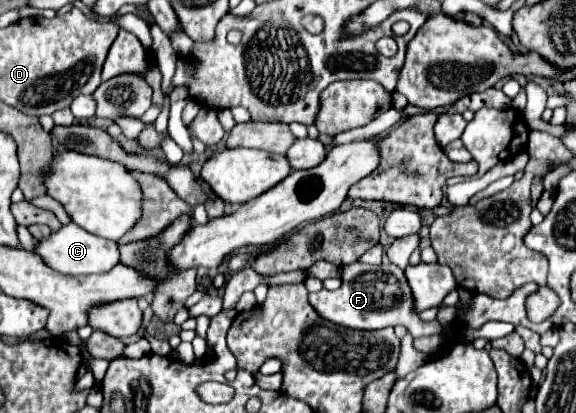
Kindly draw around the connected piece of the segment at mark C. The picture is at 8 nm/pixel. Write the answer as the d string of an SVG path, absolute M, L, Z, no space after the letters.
M67 223L59 231L51 233L49 237L39 239L35 243L35 249L33 251L37 255L41 255L41 259L45 261L45 265L49 265L55 271L65 273L65 275L107 273L107 271L111 271L119 263L119 249L117 249L117 243L115 241L109 241L109 239L101 239L97 235L91 235L89 231L77 227L75 223Z

